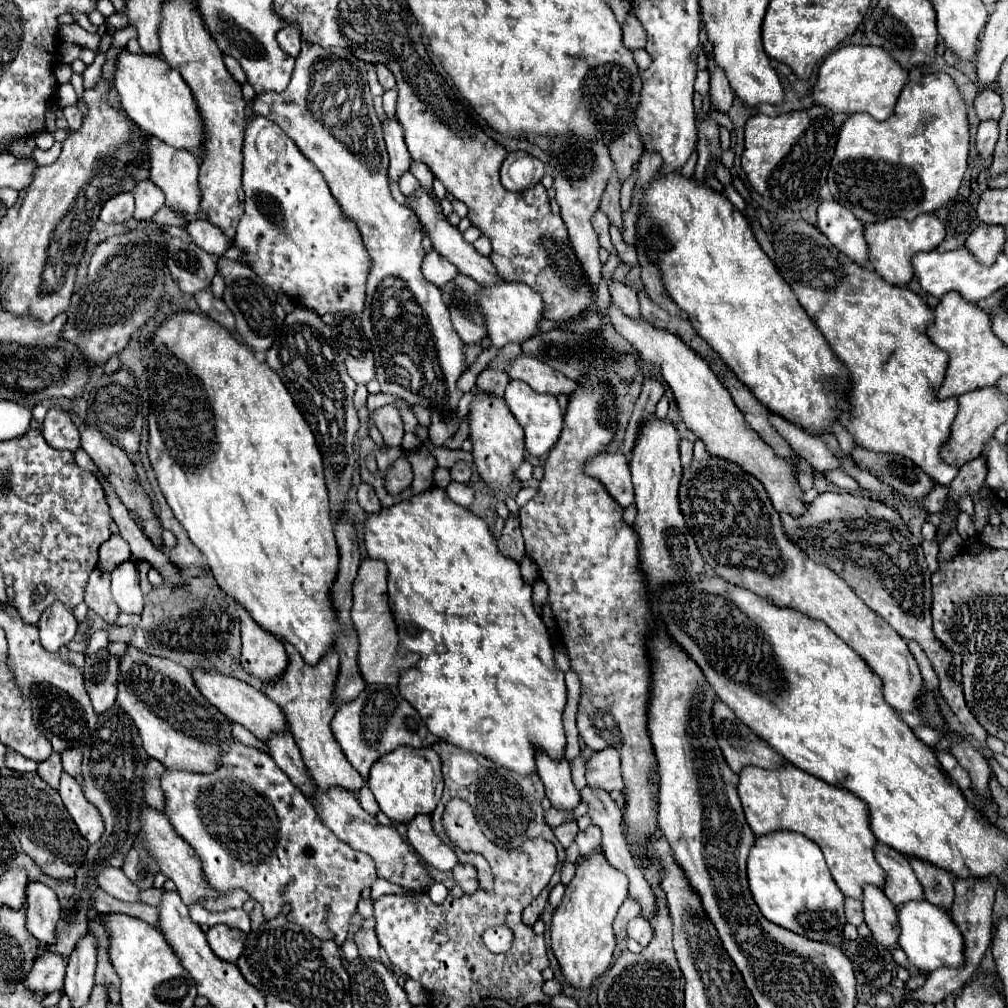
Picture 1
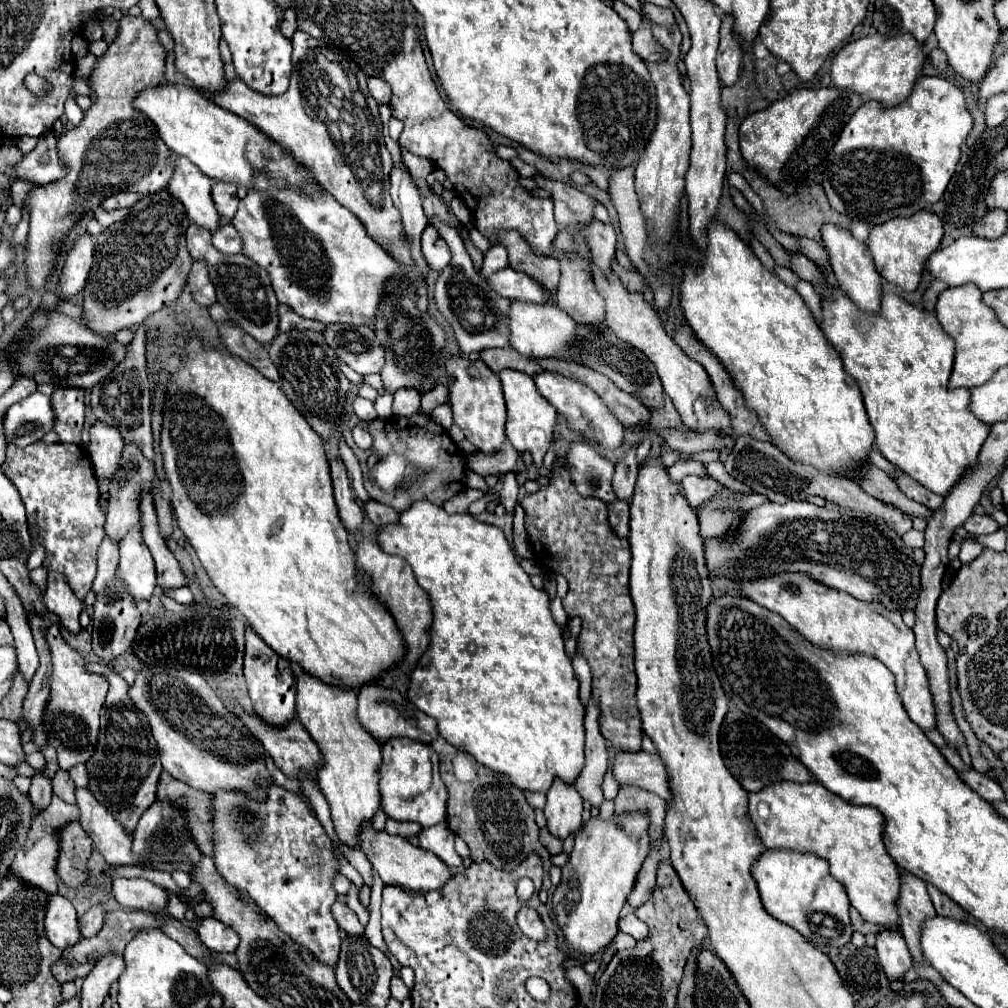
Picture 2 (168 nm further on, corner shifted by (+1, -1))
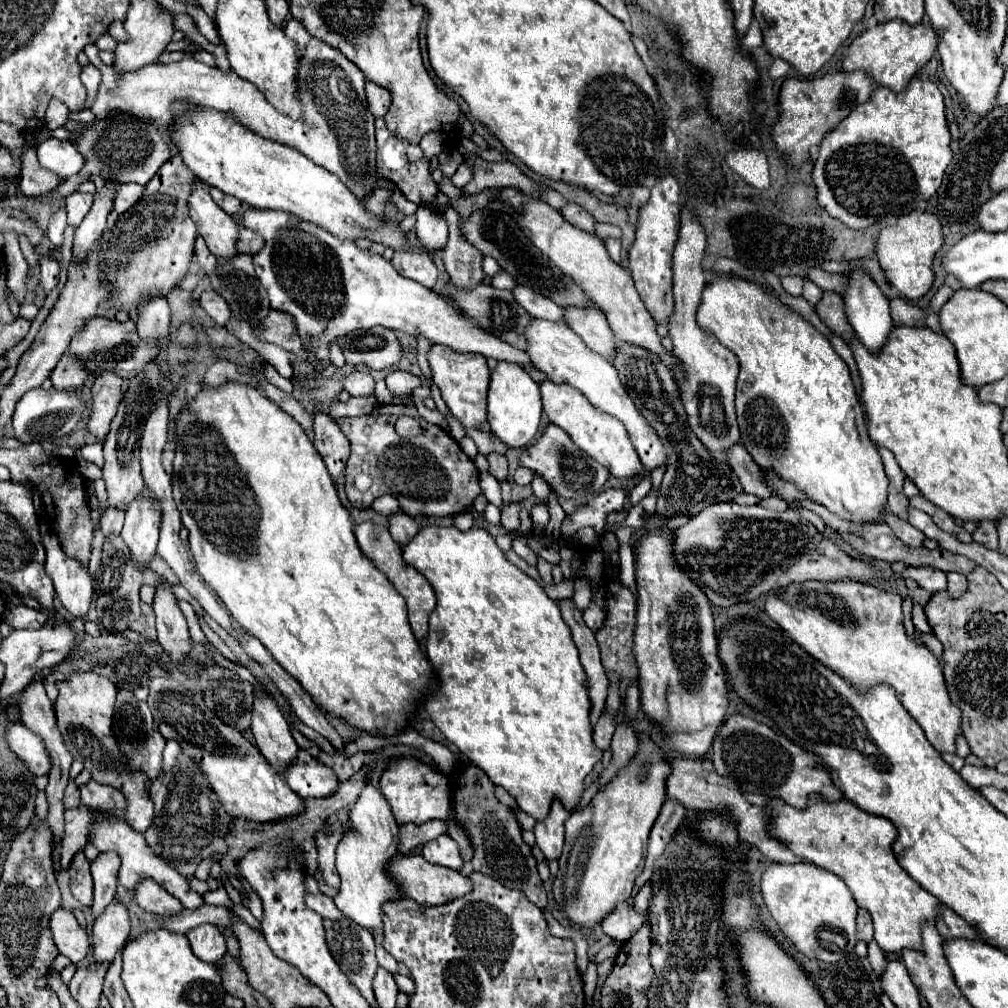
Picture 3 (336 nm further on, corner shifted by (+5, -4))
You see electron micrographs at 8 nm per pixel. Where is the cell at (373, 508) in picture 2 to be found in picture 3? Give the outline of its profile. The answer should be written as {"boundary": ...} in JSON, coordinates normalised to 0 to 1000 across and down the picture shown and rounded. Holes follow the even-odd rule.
{"boundary":[[[390,508],[384,512],[384,518],[386,518],[386,528],[388,528],[388,534],[396,540],[402,540],[406,538],[414,528],[416,528],[416,518],[406,514],[404,510],[400,508]]]}

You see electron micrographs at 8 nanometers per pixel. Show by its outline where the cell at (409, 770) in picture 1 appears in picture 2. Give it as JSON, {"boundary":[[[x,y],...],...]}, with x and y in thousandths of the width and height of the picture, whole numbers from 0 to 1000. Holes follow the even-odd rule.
{"boundary":[[[390,731],[380,739],[380,757],[376,763],[380,805],[392,814],[412,814],[420,820],[439,816],[443,811],[443,783],[436,771],[436,749],[428,739]]]}

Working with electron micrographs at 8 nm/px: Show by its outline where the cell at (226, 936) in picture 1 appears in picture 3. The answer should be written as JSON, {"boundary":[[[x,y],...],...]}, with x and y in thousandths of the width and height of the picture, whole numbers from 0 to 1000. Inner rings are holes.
{"boundary":[[[199,917],[193,923],[189,923],[186,927],[188,935],[189,935],[189,942],[195,950],[199,950],[201,954],[217,954],[223,946],[225,946],[225,937],[221,927],[217,925],[215,919],[209,917]]]}

